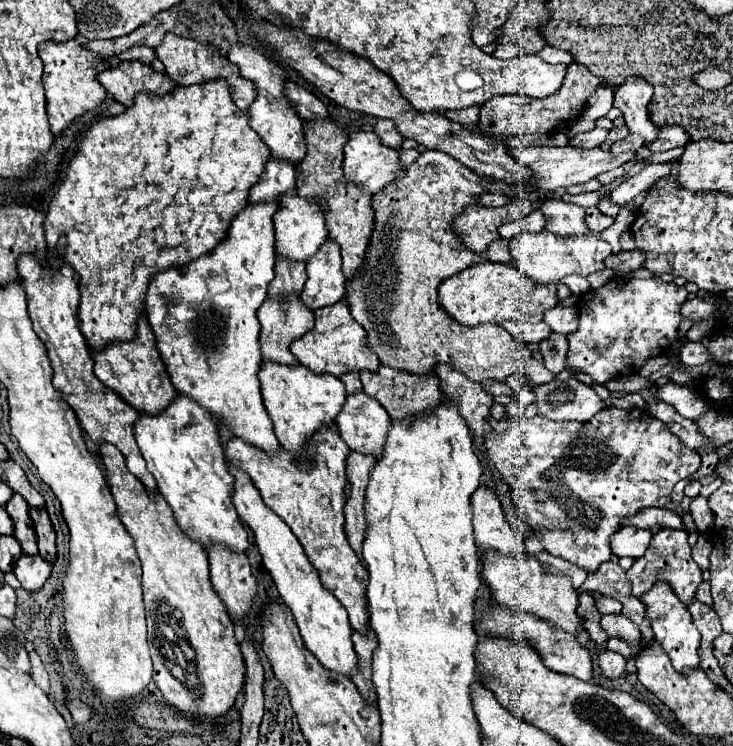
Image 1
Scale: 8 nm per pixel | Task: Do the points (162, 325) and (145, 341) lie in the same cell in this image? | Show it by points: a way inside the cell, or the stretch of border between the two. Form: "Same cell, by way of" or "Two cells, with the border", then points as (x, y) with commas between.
Two cells, with the border (146, 315), (155, 335), (161, 360), (165, 363), (167, 374), (170, 376), (171, 382), (178, 393)

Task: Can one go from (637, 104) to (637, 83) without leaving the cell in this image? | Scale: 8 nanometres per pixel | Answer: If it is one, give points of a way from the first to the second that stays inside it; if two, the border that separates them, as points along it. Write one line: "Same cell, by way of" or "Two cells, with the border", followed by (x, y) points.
Same cell, by way of (633, 94)

